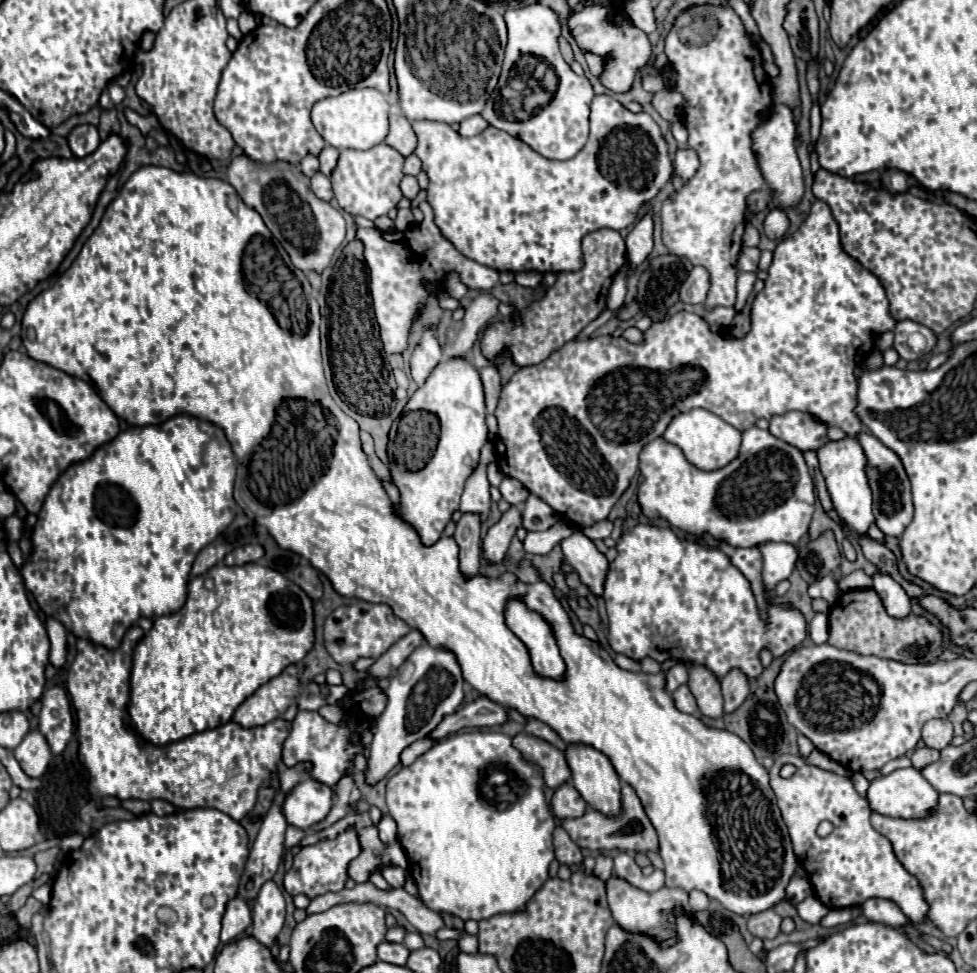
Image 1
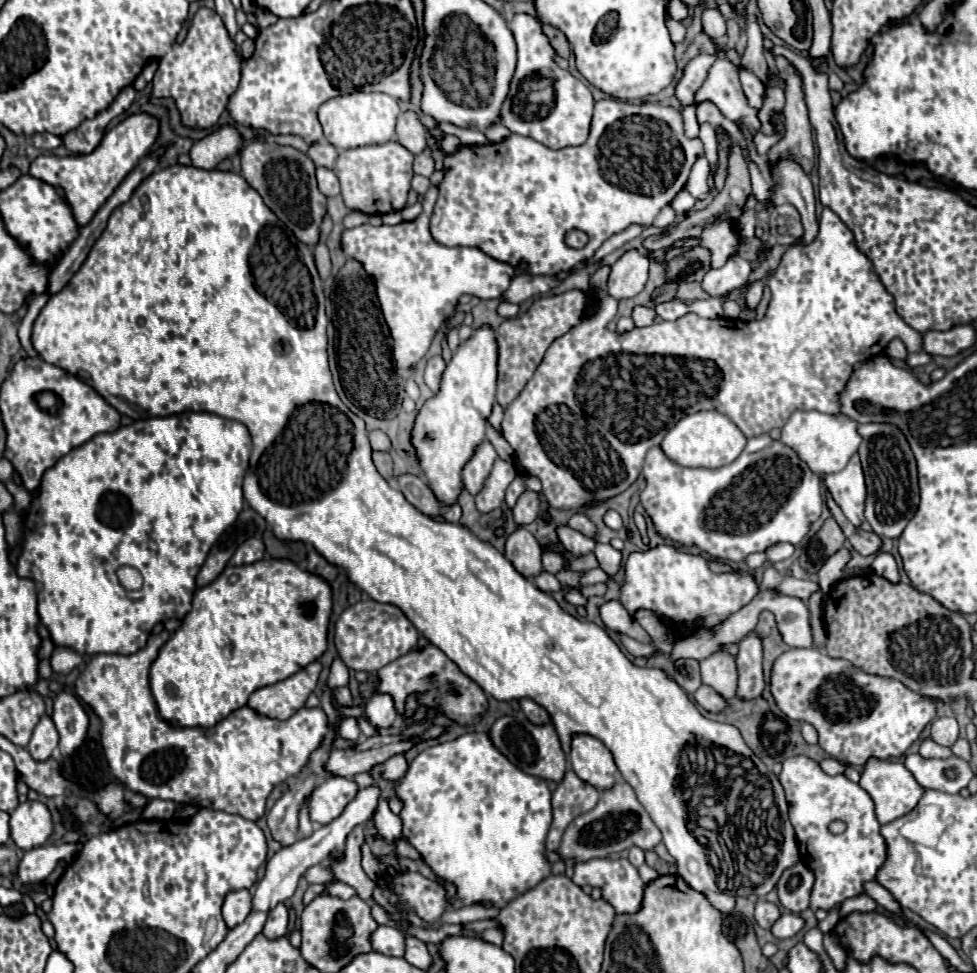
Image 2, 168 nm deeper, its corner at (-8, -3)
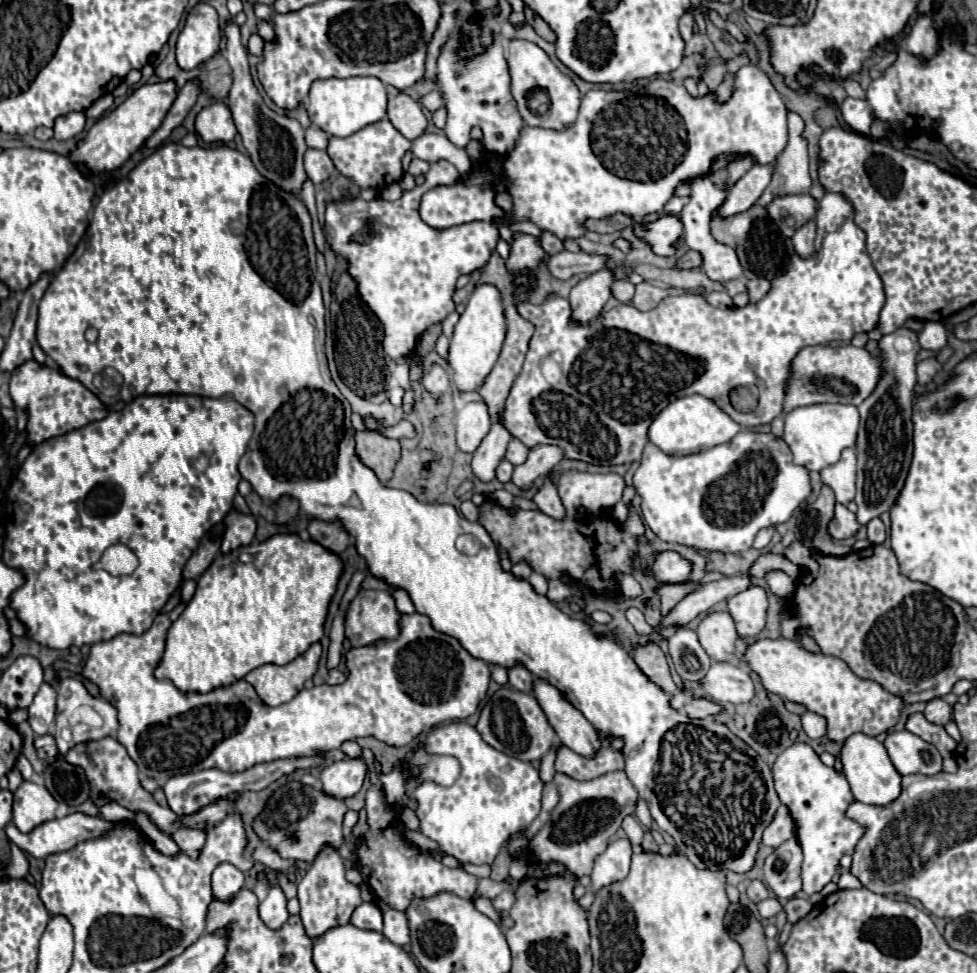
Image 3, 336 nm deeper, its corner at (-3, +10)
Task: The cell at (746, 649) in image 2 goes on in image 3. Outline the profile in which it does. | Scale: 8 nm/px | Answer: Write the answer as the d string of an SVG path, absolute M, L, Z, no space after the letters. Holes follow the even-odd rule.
M749 587L745 593L727 601L727 611L735 621L739 637L757 637L765 627L767 595L761 587Z

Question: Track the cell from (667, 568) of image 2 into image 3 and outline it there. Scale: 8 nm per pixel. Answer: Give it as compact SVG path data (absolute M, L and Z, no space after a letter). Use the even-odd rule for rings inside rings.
M659 551L655 553L653 565L649 565L649 573L661 583L685 583L691 577L691 561L687 561L677 551Z

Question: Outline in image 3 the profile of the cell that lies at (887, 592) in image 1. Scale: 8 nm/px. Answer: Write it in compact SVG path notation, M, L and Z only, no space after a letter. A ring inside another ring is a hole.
M879 517L869 521L867 535L869 535L869 543L873 543L873 545L883 545L885 543L887 533L885 533L885 525L883 525L883 521Z

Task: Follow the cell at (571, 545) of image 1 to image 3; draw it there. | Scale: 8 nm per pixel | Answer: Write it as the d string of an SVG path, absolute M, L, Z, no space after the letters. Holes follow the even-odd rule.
M547 481L547 483L539 489L539 493L535 495L533 501L537 503L537 507L539 507L541 513L545 513L545 515L549 515L549 517L553 517L553 519L557 519L557 521L565 519L565 507L563 507L563 503L561 503L561 497L559 497L559 493L557 493L557 487L555 487L551 481Z

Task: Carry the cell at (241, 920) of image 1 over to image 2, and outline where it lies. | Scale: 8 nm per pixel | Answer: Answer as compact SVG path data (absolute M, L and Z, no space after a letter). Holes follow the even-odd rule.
M232 890L222 904L222 916L228 928L234 928L246 920L252 910L252 896L248 890Z

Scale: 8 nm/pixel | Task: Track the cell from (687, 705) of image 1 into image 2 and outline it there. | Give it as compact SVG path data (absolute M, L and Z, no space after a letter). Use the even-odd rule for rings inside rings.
M704 684L694 692L694 698L708 712L722 712L728 708L726 698L722 698L716 690L710 690L710 686L704 686Z

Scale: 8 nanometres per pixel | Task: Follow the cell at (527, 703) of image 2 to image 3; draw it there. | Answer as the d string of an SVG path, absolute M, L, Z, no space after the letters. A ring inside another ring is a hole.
M517 665L509 669L507 673L509 673L509 685L513 689L523 691L523 693L533 693L533 675L523 665Z

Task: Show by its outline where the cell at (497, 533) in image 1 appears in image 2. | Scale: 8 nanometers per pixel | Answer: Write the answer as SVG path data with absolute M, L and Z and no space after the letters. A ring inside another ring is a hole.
M524 490L524 494L518 498L516 506L512 508L516 524L530 524L540 514L540 494L532 490Z

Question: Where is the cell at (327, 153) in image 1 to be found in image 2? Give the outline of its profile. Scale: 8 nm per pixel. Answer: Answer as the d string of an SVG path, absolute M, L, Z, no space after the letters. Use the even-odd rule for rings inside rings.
M322 140L322 142L314 142L308 146L308 156L314 160L316 166L332 168L336 158L338 158L338 150L330 142Z

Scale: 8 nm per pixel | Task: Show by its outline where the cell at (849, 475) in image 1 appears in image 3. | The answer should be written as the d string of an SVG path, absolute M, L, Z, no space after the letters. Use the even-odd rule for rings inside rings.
M845 449L841 459L835 465L829 465L821 471L821 481L833 489L835 499L843 505L855 497L855 451Z

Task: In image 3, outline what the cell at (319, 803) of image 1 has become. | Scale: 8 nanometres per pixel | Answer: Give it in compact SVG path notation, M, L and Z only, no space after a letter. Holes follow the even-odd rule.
M343 759L335 761L319 773L319 781L323 785L323 793L335 799L347 799L353 797L367 775L367 767L363 759Z

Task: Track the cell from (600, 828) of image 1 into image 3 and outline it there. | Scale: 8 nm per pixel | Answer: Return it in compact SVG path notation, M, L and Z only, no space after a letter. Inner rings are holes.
M611 771L591 781L573 781L565 775L555 775L555 785L559 787L561 801L555 807L551 821L545 823L541 833L533 839L533 851L543 863L559 861L577 877L589 875L593 867L593 857L603 853L611 835L621 827L627 815L635 815L637 791L627 779L625 771Z

